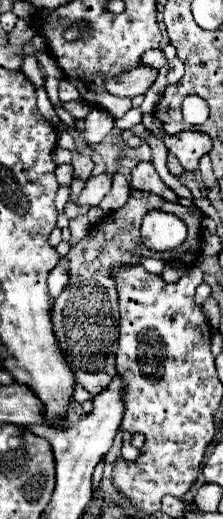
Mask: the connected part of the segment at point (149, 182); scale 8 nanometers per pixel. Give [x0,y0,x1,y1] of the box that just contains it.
[132,162,180,202]

